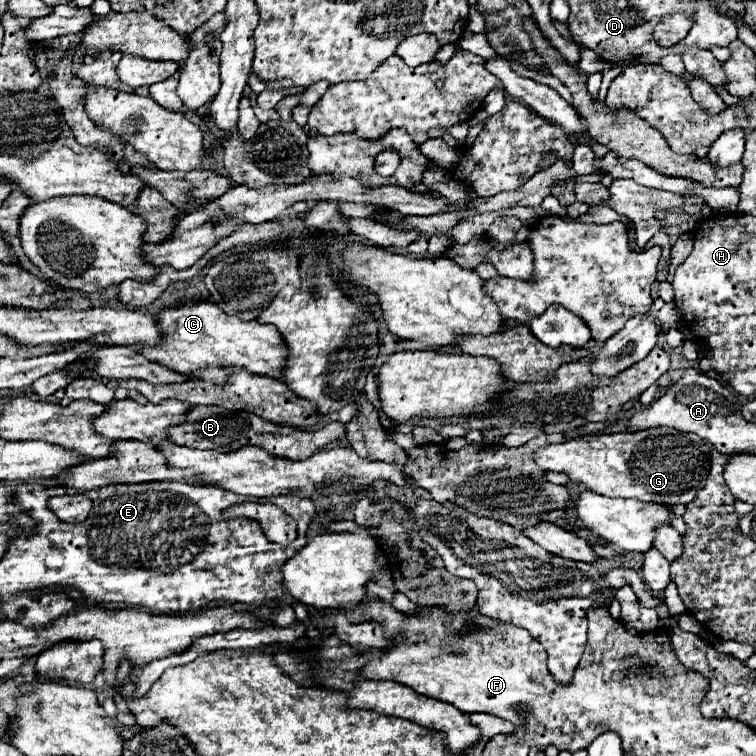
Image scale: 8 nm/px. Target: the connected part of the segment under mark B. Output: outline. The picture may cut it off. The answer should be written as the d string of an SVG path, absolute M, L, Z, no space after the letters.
M193 406L189 408L187 420L177 426L167 428L167 436L171 442L187 448L201 448L201 450L237 450L239 446L263 446L271 450L271 454L281 454L283 458L291 460L305 460L315 450L339 440L345 436L345 424L333 420L327 422L319 430L299 430L291 426L277 426L265 422L263 418L245 412L245 410L227 410L223 406Z

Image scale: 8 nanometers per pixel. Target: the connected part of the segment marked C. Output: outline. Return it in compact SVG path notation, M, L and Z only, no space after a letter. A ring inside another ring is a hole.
M207 300L161 308L155 318L161 342L155 346L141 346L145 350L145 358L151 362L179 374L195 374L209 382L225 382L229 372L223 372L221 368L227 366L281 378L279 366L283 366L283 354L287 354L287 350L283 350L283 338L279 338L279 332L271 324L259 324L257 320L243 322L237 316L225 314L219 306Z

